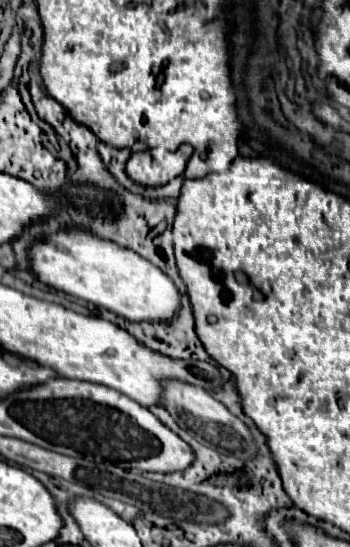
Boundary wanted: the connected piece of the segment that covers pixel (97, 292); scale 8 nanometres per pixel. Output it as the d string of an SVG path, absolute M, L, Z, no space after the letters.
M58 231L30 251L32 271L36 277L68 295L104 307L128 321L172 321L178 317L180 293L172 279L138 253L112 241L98 239L86 231Z

